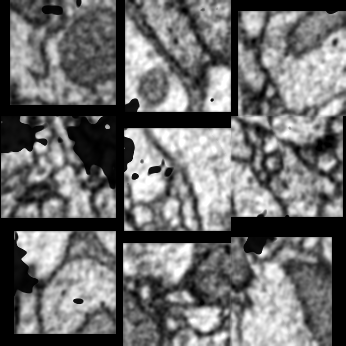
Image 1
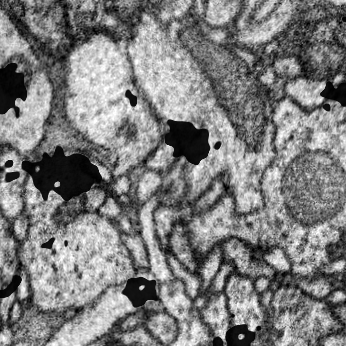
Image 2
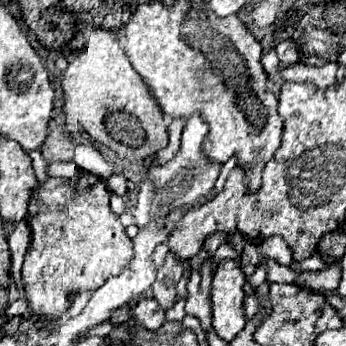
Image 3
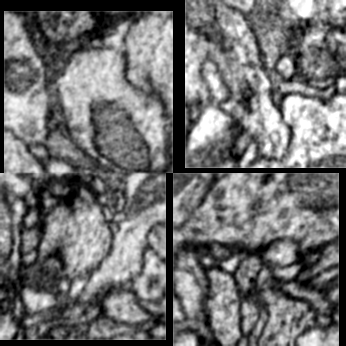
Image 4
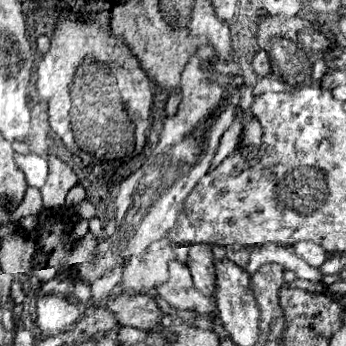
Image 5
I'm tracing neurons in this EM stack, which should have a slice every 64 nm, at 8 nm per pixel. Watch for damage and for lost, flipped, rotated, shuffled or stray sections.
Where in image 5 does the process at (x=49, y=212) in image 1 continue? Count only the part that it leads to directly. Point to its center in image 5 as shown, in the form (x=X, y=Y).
(x=132, y=311)

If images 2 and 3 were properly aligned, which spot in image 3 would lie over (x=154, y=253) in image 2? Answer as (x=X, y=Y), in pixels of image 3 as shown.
(x=159, y=243)

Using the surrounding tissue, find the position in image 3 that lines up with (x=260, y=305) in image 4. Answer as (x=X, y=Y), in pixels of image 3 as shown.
(x=262, y=300)

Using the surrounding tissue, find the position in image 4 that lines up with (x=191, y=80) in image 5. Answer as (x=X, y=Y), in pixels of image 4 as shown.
(x=213, y=75)

